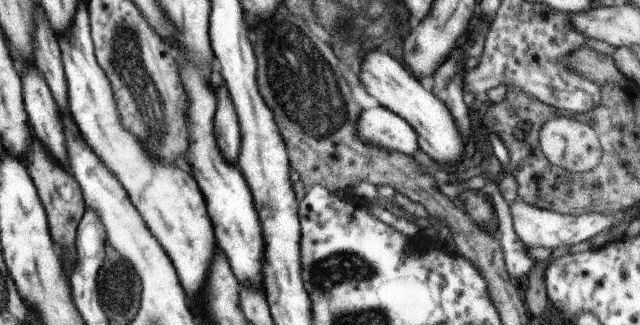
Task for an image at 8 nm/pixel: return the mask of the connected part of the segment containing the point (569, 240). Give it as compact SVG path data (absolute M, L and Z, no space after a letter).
M519 198L510 204L510 211L513 220L513 228L521 242L530 248L565 248L571 247L579 242L592 239L603 230L611 228L617 224L617 215L600 215L589 213L588 215L567 216L563 213L551 212L551 209L537 208L535 205L527 204L527 201Z

